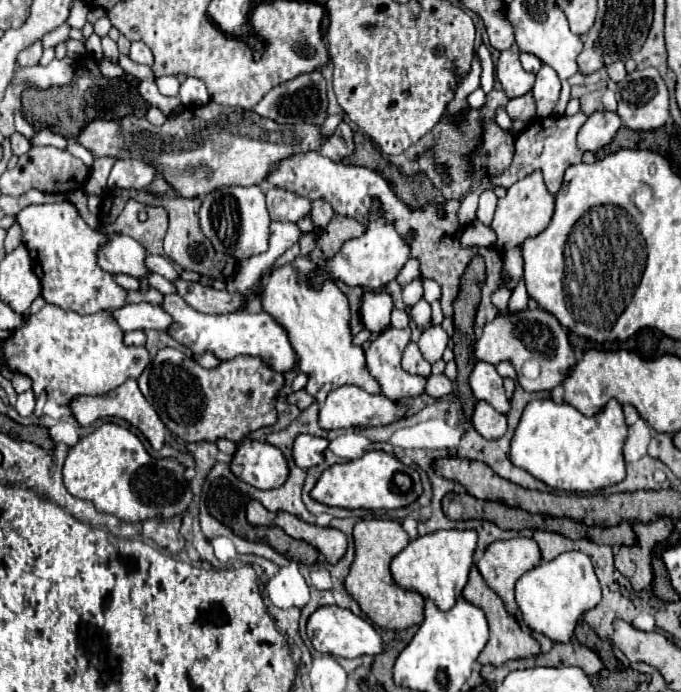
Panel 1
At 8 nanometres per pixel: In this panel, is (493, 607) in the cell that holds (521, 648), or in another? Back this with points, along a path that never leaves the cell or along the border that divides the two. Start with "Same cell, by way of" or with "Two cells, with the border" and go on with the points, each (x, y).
Same cell, by way of (500, 632)

